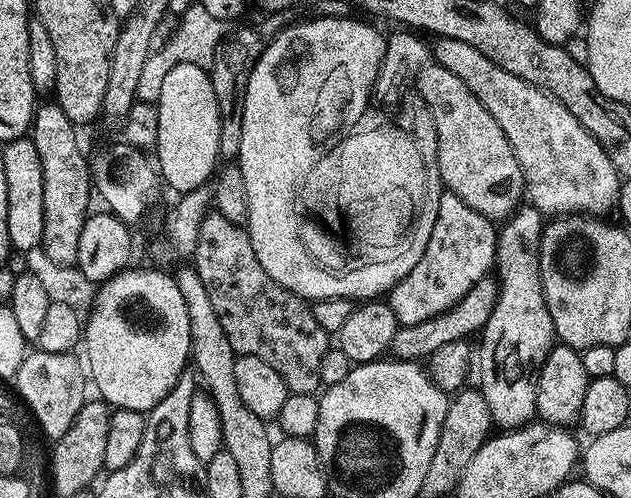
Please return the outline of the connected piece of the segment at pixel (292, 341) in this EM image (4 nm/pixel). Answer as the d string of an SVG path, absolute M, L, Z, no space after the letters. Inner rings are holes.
M212 210L201 223L193 266L201 277L201 285L205 285L205 293L209 293L209 301L217 312L217 318L221 320L221 329L225 329L225 337L229 337L229 345L233 345L236 356L261 357L261 361L273 365L273 369L281 373L287 390L292 395L315 395L321 387L321 361L332 346L332 336L321 327L321 321L317 321L308 300L277 285L277 281L273 281L269 273L265 273L261 261L257 261L253 253L253 245L246 230L238 223L225 221L219 211Z

